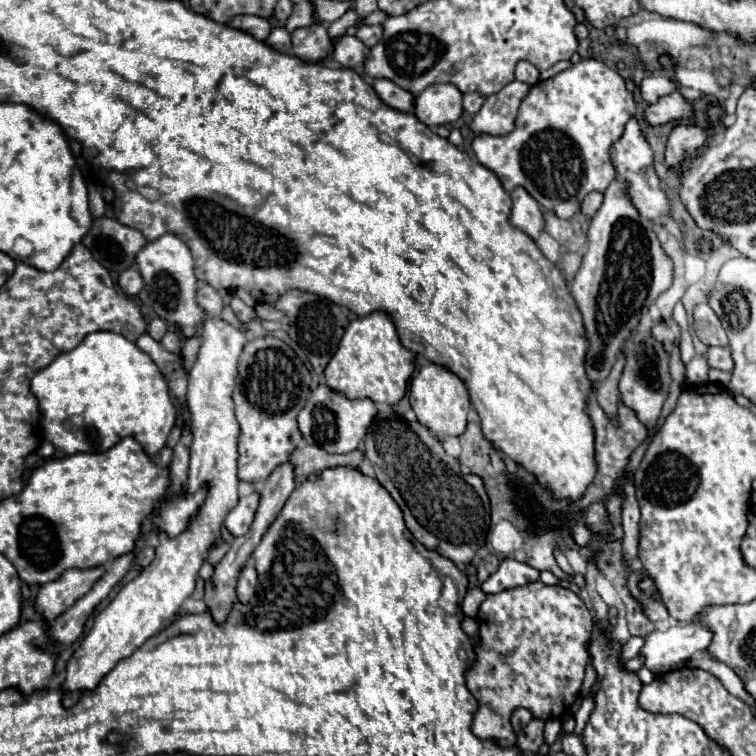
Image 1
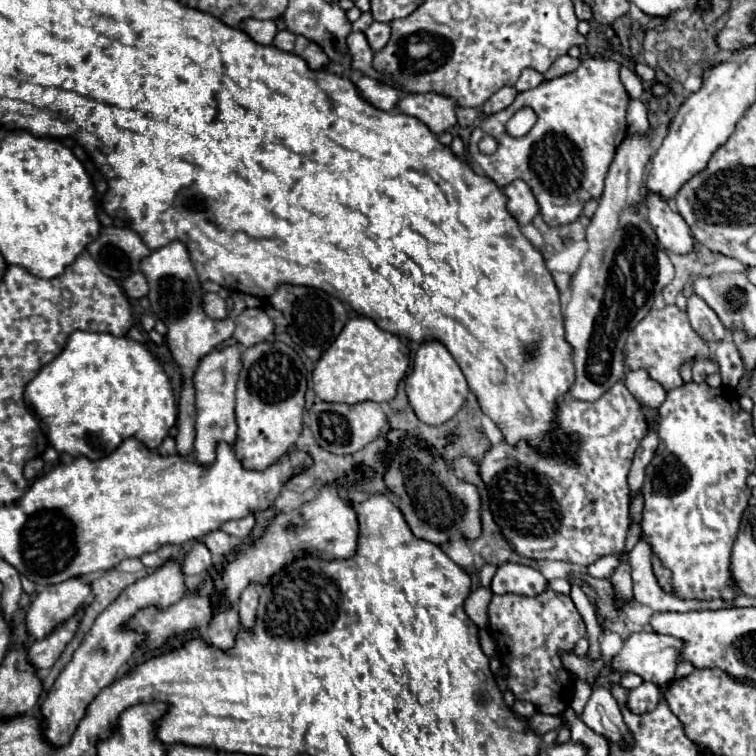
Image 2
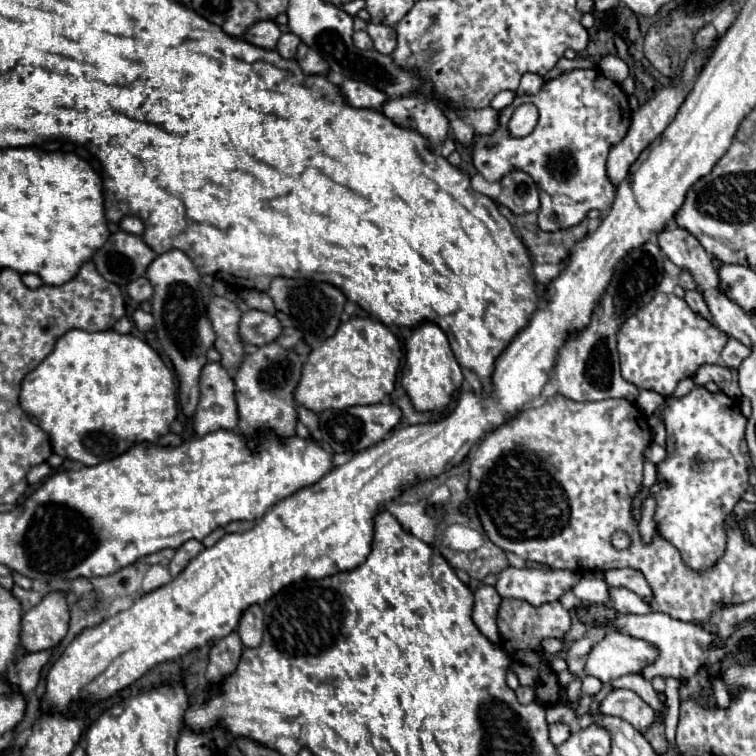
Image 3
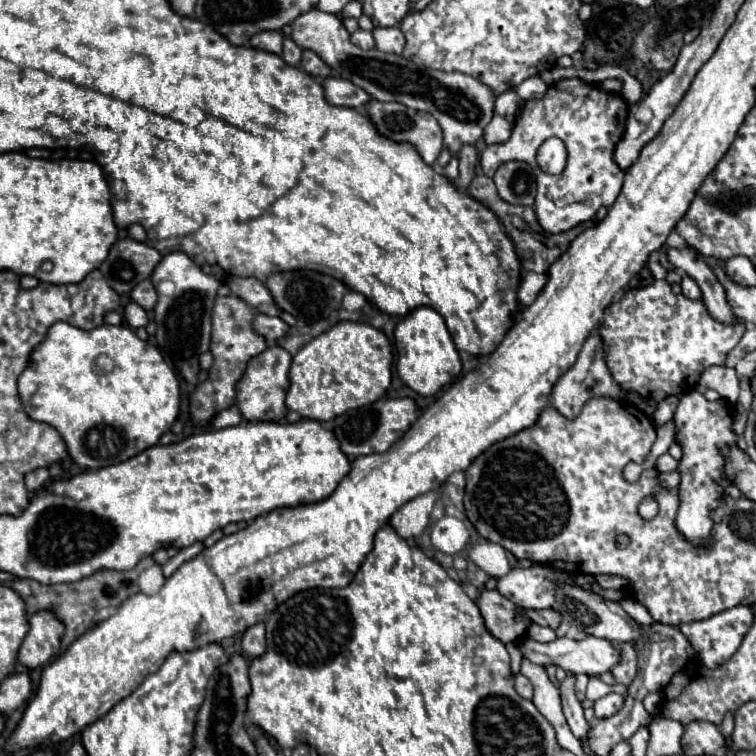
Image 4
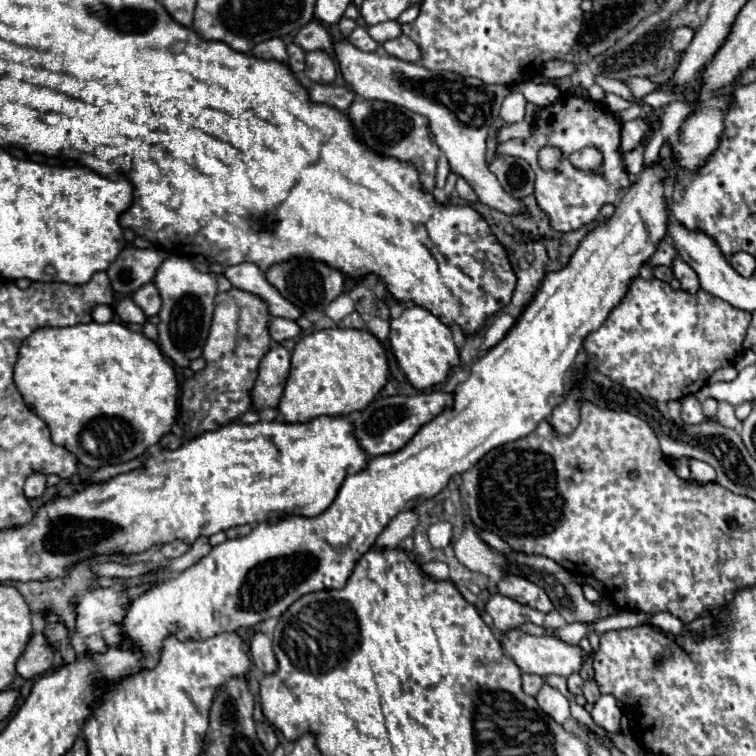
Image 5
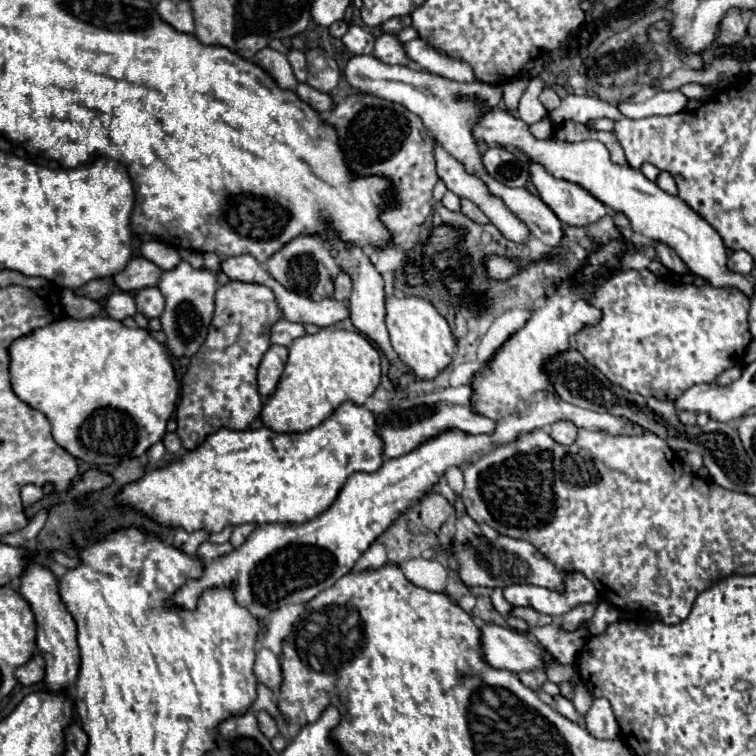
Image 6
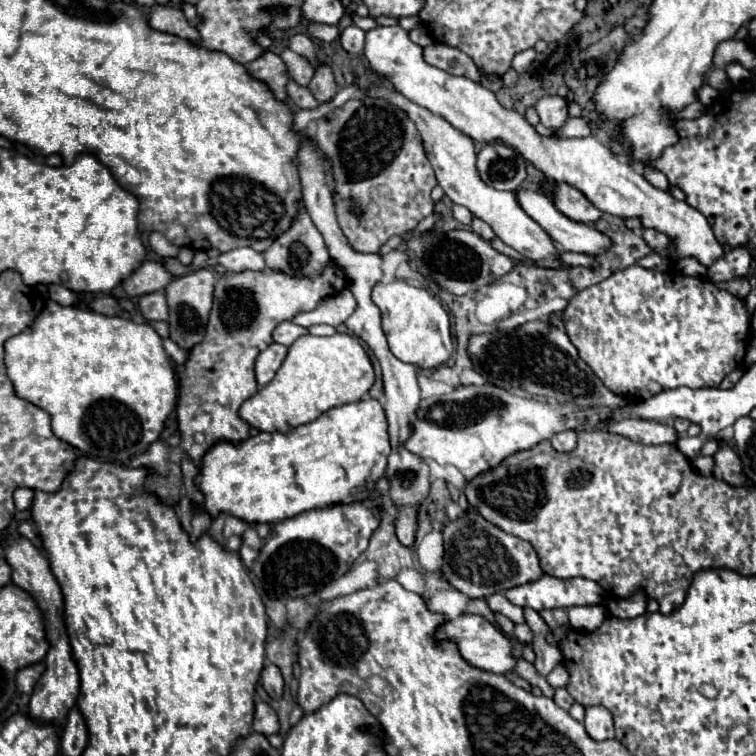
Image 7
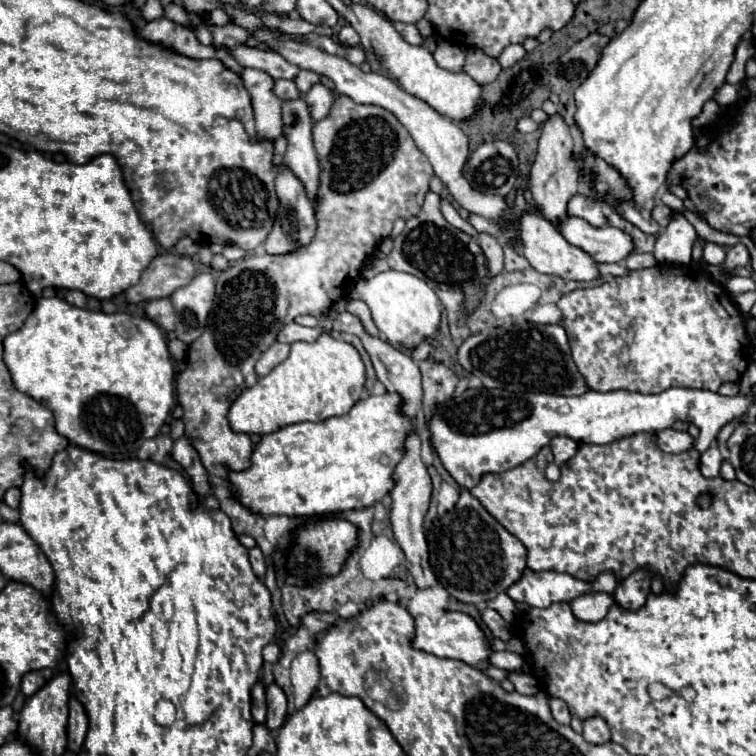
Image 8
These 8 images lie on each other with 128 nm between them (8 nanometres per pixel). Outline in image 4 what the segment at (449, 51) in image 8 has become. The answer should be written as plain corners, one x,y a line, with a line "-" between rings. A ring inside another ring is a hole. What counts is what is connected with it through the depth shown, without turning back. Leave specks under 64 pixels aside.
374,28
372,34
374,34
378,50
392,52
392,54
402,54
406,38
404,38
400,28

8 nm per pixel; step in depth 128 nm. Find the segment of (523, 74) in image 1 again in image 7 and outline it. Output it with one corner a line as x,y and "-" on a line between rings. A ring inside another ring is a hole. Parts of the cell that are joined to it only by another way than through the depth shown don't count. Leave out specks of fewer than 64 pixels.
544,96
536,104
536,112
540,116
540,122
546,128
562,128
568,122
568,108
566,100
560,96

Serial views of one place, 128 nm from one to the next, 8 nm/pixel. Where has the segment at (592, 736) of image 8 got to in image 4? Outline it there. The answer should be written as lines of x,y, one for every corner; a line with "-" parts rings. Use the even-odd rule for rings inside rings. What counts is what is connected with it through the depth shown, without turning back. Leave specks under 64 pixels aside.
608,694
604,698
600,698
598,702
594,702
594,710
596,710
596,718
610,718
612,714
616,714
620,710
620,706
624,704
624,698
620,694

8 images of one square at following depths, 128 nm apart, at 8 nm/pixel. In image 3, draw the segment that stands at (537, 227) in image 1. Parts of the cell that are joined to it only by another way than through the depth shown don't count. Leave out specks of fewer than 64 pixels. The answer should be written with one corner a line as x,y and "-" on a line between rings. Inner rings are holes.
522,170
508,172
500,180
500,186
502,186
502,192
498,196
498,202
504,204
514,214
528,214
528,212
536,212
540,208
538,186

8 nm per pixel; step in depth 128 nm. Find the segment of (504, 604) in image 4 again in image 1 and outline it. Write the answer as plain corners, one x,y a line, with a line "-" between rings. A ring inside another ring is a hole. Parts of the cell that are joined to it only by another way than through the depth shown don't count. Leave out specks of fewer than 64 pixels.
472,588
472,590
468,590
468,594
466,594
464,602
462,602
462,610
464,610
464,614
470,616
470,618
474,618
474,616
478,614
478,608
480,608
480,604
484,602
484,598
486,598
486,594
484,594
480,588

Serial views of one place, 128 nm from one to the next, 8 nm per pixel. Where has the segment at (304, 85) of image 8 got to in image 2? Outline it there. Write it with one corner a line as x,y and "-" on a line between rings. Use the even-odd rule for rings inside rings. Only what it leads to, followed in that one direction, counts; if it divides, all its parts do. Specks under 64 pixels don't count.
280,30
274,38
274,46
284,50
284,52
292,52
294,50
294,42
296,42
296,36
288,30

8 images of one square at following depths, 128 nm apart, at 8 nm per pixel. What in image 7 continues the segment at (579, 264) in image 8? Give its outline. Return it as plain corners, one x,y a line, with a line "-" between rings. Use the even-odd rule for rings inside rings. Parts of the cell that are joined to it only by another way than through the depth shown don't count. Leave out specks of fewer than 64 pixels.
370,86
366,90
366,96
384,98
384,100
392,102
394,106
398,106
400,110
404,110
408,114
408,118
412,118
412,122
416,124
416,128
418,128
418,132
422,136
422,144
424,144
426,156
428,156
428,160
432,164
432,170
436,174
436,180
438,180
438,184
442,186
442,190
446,192
446,196
454,204
466,206
474,216
484,220
502,242
506,242
508,246
518,250
524,258
532,260
536,266
540,266
540,268
566,268
558,260
560,250
554,248
554,242
552,242
550,234
520,208
520,204
516,202
514,192
492,190
490,186
486,186
480,180
478,170
476,170
476,152
474,152
472,138
468,138
466,134
458,132
452,124
448,124
444,118
432,114
428,108
422,108
422,106
406,100
392,86

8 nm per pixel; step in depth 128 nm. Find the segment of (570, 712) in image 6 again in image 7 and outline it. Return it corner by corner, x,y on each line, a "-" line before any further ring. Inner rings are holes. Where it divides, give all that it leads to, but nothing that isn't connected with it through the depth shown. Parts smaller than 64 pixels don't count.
520,658
520,660
516,662
516,666
512,668
512,674
518,674
518,676
522,676
524,680
528,680
532,686
542,688
542,694
544,694
544,696
548,696
548,698
554,696
554,688
546,682
544,676
540,676
540,674
536,672
536,668
534,668
532,662
526,662
524,658

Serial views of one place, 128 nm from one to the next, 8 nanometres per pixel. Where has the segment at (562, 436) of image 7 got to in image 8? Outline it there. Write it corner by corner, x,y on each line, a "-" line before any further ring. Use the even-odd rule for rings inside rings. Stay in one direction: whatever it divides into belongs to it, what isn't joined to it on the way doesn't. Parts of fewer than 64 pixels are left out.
554,438
550,442
550,448
552,448
552,454
554,454
554,462
560,466
560,464
568,462
576,454
578,444
572,442
570,438

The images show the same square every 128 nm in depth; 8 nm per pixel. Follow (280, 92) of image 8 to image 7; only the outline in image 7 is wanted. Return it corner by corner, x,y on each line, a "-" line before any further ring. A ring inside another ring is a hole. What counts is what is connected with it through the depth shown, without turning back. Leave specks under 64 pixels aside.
288,80
286,90
288,90
290,100
292,100
292,102
294,102
298,108
316,108
316,106
318,106
318,102
314,100
314,96
310,94
310,90
308,90
308,88
298,86
296,82

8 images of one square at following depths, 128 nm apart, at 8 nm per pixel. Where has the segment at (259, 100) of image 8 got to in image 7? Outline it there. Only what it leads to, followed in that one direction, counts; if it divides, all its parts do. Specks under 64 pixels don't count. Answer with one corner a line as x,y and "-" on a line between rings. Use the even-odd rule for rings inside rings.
264,52
264,56
260,56
258,60
246,64
246,70
252,78
264,82
280,102
288,100
288,96
286,96
286,82
288,82
286,66
278,54

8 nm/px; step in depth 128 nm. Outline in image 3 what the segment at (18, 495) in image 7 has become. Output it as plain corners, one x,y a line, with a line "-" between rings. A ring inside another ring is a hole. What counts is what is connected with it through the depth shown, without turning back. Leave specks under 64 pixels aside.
44,462
44,464
38,464
38,466
34,466
30,472
28,472
28,484
30,486
36,486
36,484
40,484
48,474
52,472
52,468

